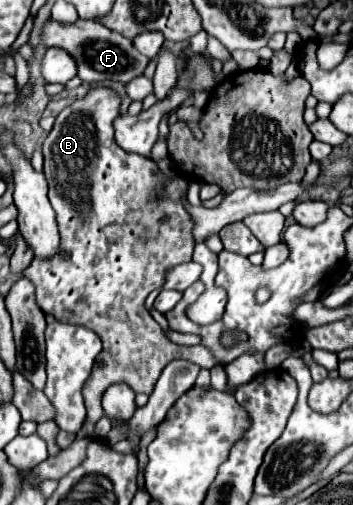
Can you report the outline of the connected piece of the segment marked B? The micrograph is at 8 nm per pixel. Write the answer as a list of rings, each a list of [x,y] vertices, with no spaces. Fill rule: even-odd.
[[[107,88],[91,90],[85,98],[75,100],[71,106],[67,106],[67,108],[57,116],[53,130],[47,134],[47,138],[43,140],[43,146],[41,146],[43,158],[45,158],[43,174],[45,174],[45,180],[47,180],[47,186],[49,186],[49,202],[51,202],[51,206],[53,206],[53,210],[55,210],[55,216],[57,216],[57,228],[59,228],[59,234],[61,234],[61,246],[59,246],[57,256],[53,256],[51,260],[33,260],[31,266],[23,272],[23,276],[29,278],[31,284],[35,286],[35,302],[37,302],[37,306],[39,306],[45,314],[53,314],[59,322],[65,322],[65,324],[77,324],[77,326],[85,326],[85,328],[87,328],[87,326],[89,326],[89,328],[95,328],[95,332],[99,334],[99,338],[101,338],[101,342],[103,342],[103,350],[99,352],[99,356],[97,356],[97,360],[95,360],[95,364],[93,364],[93,372],[91,372],[91,376],[89,376],[85,388],[81,390],[81,392],[83,392],[83,398],[85,398],[85,406],[87,406],[85,424],[83,424],[83,428],[81,428],[81,432],[77,432],[77,438],[75,438],[75,442],[73,442],[69,448],[61,450],[61,452],[59,452],[57,456],[53,456],[53,458],[49,456],[45,462],[41,462],[41,464],[35,468],[33,474],[39,476],[39,478],[43,478],[43,480],[61,480],[61,476],[69,474],[71,468],[75,468],[77,464],[81,464],[81,460],[85,460],[85,448],[89,446],[89,440],[95,440],[95,438],[97,438],[97,436],[93,436],[93,426],[95,426],[95,422],[103,416],[101,394],[105,392],[105,388],[107,388],[109,384],[113,384],[113,382],[123,382],[123,384],[129,384],[129,386],[133,388],[135,394],[149,394],[149,392],[153,392],[153,386],[155,386],[155,382],[157,382],[161,370],[163,370],[171,360],[175,360],[175,358],[185,358],[185,360],[195,362],[195,364],[199,364],[201,368],[207,368],[207,370],[211,370],[213,366],[217,366],[217,360],[213,360],[213,356],[209,354],[209,348],[205,348],[203,344],[199,344],[199,346],[179,346],[179,344],[173,344],[173,342],[165,336],[165,332],[161,330],[161,326],[153,320],[153,316],[143,308],[143,300],[149,296],[149,292],[155,290],[155,288],[161,288],[161,284],[165,282],[165,272],[167,272],[167,268],[173,268],[173,266],[177,266],[177,264],[183,264],[183,262],[189,262],[189,260],[191,260],[191,254],[193,254],[193,236],[191,236],[193,222],[191,222],[189,214],[185,212],[183,204],[179,202],[179,196],[181,196],[183,192],[187,192],[187,182],[185,182],[183,178],[175,176],[173,180],[169,180],[169,182],[165,184],[165,182],[163,182],[163,176],[159,174],[159,170],[157,170],[157,166],[155,166],[153,160],[149,160],[149,158],[145,158],[145,156],[137,156],[137,154],[133,154],[133,152],[125,152],[123,148],[119,148],[117,142],[115,142],[115,136],[113,136],[113,120],[115,120],[117,116],[119,116],[119,94],[115,94],[113,90],[107,90]],[[163,184],[165,184],[165,194],[167,194],[167,198],[161,200],[161,202],[155,202],[155,200],[153,200],[155,188],[159,188],[159,186],[163,186]]]

